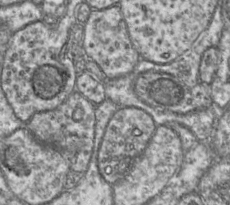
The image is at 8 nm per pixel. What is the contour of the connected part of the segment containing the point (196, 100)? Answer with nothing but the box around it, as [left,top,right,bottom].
[134,71,213,115]

